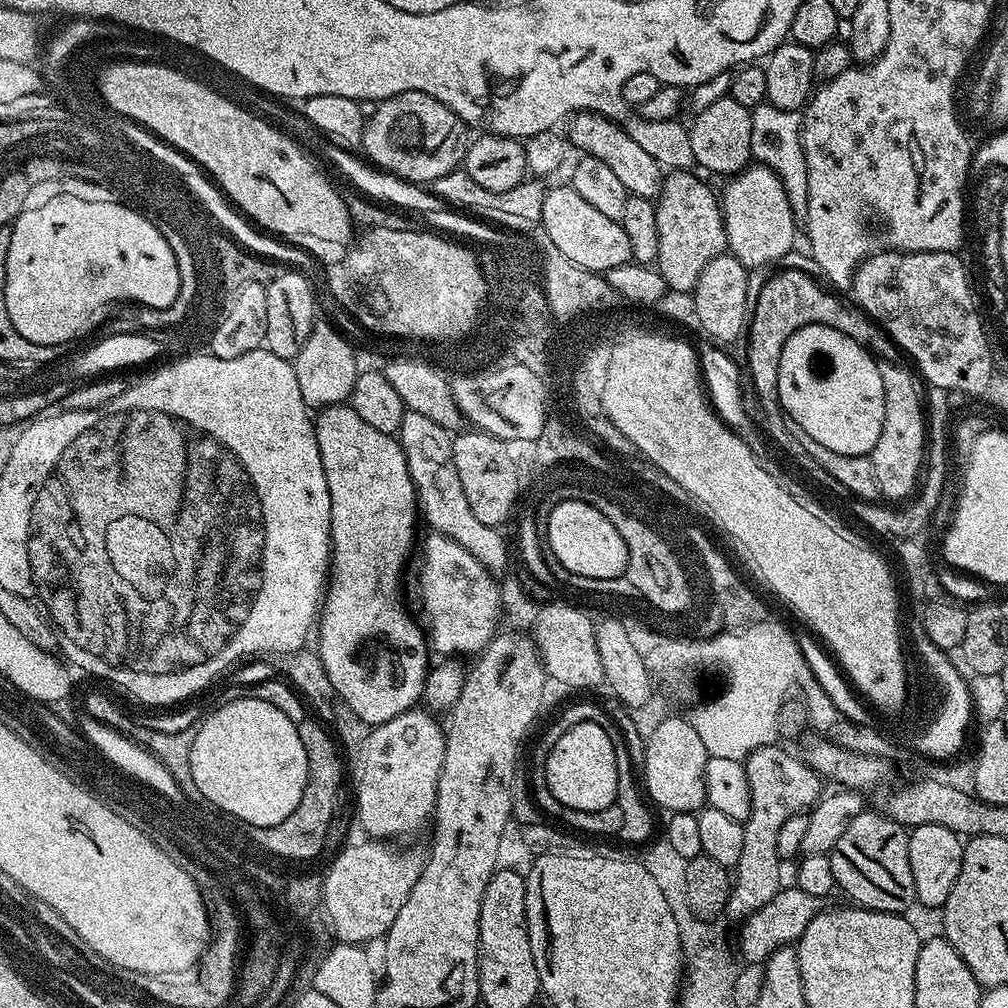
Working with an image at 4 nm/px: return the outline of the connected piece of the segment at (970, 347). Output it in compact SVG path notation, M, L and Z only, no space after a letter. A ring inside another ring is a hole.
M873 251L856 267L852 276L851 299L887 333L897 349L901 348L916 363L915 371L921 377L924 375L929 385L942 387L949 394L969 392L972 396L983 397L994 375L994 354L987 345L985 317L976 305L976 292L972 289L967 266L959 260L956 252L880 251Z

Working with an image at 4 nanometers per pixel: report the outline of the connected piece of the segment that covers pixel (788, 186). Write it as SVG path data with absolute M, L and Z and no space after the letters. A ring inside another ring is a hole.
M767 102L751 109L751 114L750 150L752 151L752 160L769 168L780 179L786 190L786 198L792 207L792 213L797 218L807 217L806 158L804 157L804 147L800 141L800 131L804 125L803 115L790 110L778 110L778 106Z

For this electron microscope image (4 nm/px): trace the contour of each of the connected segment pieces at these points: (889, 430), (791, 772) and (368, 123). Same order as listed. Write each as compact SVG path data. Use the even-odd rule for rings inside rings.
M888 358L881 359L879 365L882 390L886 390L886 418L882 418L882 434L878 434L878 442L870 454L872 478L885 501L904 502L917 491L926 460L926 400L911 371L908 373L900 364L891 364Z
M771 744L759 748L743 761L750 786L750 814L743 821L742 858L738 858L734 869L734 883L726 909L727 915L732 915L736 922L743 921L756 910L762 910L762 906L780 892L782 861L778 854L778 830L782 830L786 818L807 813L822 795L822 777L799 755L791 756L780 747Z
M403 92L379 101L373 107L371 115L365 119L362 134L363 155L375 167L421 186L431 185L433 180L457 171L461 167L465 152L468 151L469 143L470 129L462 122L462 118L458 118L454 110L438 102L438 98L425 92Z

